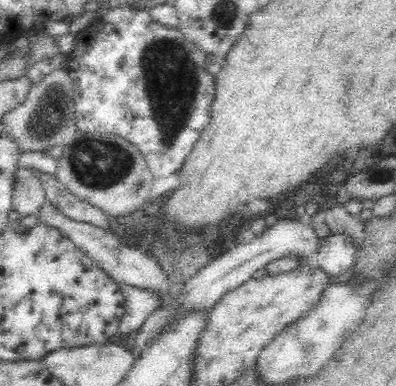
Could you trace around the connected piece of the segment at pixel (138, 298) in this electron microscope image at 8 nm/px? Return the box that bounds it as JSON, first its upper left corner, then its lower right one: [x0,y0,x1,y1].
[118,285,162,336]

